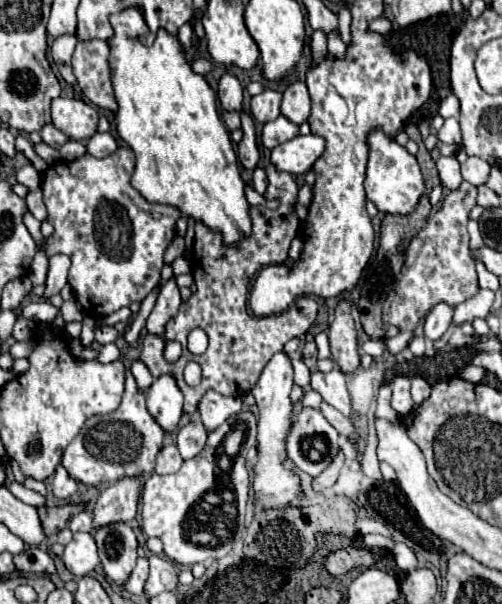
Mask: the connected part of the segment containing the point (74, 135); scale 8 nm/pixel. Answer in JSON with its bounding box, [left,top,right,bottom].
[51,96,99,140]

